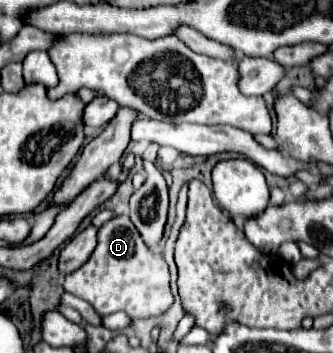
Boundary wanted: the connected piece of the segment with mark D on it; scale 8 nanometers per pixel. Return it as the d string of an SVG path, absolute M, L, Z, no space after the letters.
M126 214L114 216L98 228L96 250L80 270L66 276L64 290L86 300L100 316L122 310L132 320L158 316L174 302L166 260L162 254L144 246L140 232L132 226L132 220Z

